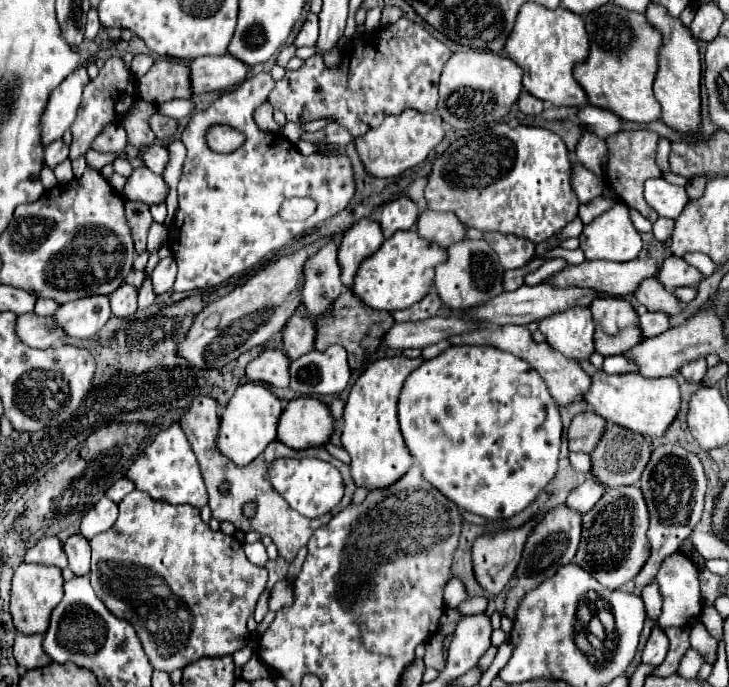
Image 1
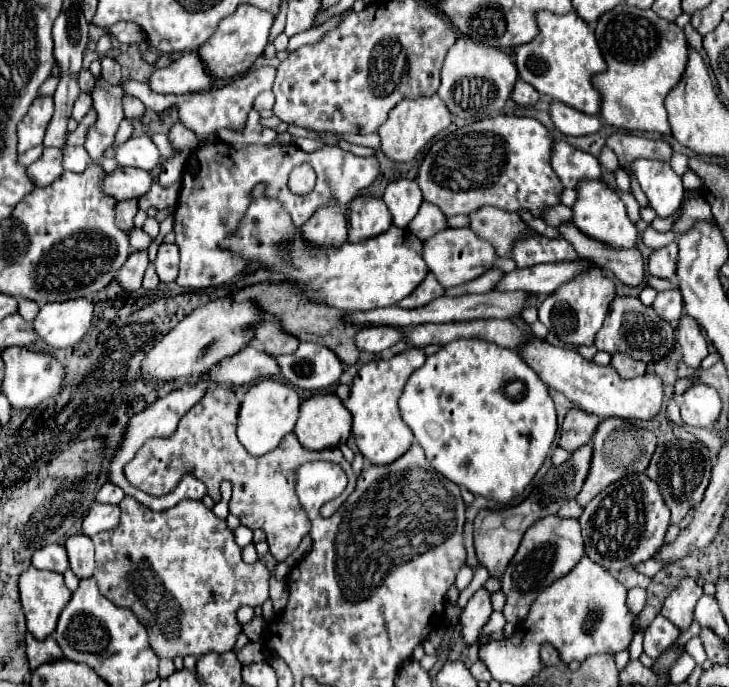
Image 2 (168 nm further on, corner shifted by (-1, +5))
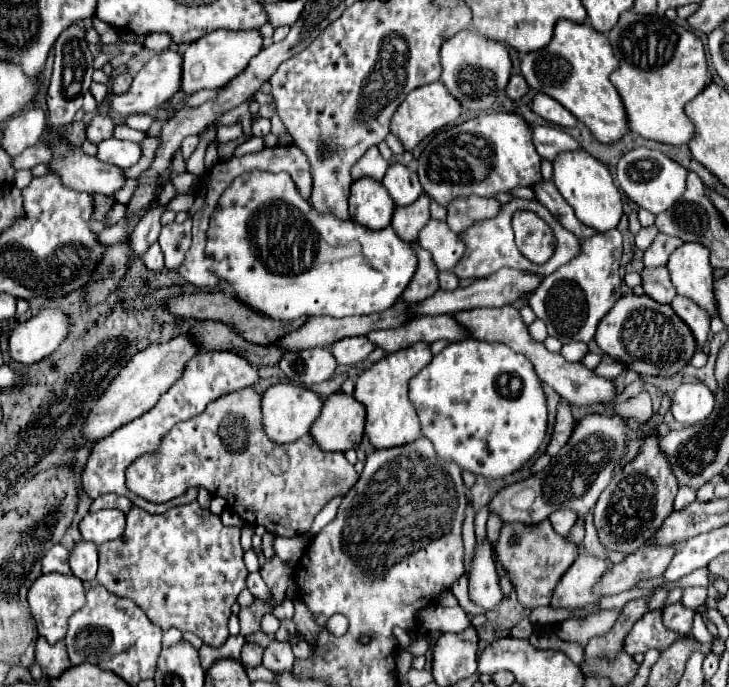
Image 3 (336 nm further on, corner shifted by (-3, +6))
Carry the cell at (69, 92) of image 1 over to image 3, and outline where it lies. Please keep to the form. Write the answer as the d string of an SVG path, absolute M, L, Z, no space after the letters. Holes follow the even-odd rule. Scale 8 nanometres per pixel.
M27 108L13 116L3 130L1 148L9 156L19 156L25 148L39 142L41 132L45 130L45 114L39 108Z

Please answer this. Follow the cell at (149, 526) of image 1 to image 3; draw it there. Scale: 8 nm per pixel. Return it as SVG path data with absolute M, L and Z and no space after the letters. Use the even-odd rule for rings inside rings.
M191 502L191 504L185 504L185 506L177 506L177 508L169 508L165 514L149 514L149 512L133 506L129 510L129 514L127 514L127 528L125 528L123 536L119 536L117 540L109 540L109 542L105 542L105 544L99 546L99 572L97 572L97 582L101 586L105 586L111 594L133 600L137 606L143 608L143 612L149 616L149 620L155 622L155 624L161 624L163 630L167 630L171 626L177 626L183 632L195 632L205 644L217 648L229 636L227 620L231 616L231 606L235 604L237 594L245 588L245 578L247 578L247 568L243 564L243 548L239 544L239 536L241 536L241 528L227 528L227 526L223 526L221 524L221 518L217 514L213 514L211 510L201 508L197 502Z

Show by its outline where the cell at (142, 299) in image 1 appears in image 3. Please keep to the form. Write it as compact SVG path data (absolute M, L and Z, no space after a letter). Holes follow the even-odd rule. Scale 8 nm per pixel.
M157 242L149 246L149 250L145 252L143 260L145 260L145 266L149 270L153 270L153 272L161 272L163 270L163 252L161 252L161 248L159 248Z

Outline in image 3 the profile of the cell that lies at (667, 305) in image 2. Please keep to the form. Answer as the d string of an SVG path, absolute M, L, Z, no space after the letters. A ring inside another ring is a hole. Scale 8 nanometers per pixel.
M643 268L641 270L641 286L647 296L657 300L659 304L669 304L677 294L667 268Z

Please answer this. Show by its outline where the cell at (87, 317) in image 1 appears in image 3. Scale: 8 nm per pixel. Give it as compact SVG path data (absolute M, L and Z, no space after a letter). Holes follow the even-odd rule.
M45 308L21 322L9 336L9 358L23 366L43 360L69 334L69 322L57 308Z

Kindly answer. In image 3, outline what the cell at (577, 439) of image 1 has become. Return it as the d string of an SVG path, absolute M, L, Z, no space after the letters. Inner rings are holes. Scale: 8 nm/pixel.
M561 402L557 406L557 420L555 420L555 428L553 428L553 434L551 434L551 442L547 446L549 456L555 456L561 450L561 446L569 440L573 426L575 426L575 418L571 414L571 408L569 408L567 402Z

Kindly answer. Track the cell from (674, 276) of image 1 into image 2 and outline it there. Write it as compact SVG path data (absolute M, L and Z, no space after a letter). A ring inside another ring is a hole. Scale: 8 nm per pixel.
M671 243L671 245L651 253L647 271L653 277L661 277L661 279L671 279L673 281L675 279L675 265L677 265L677 245Z

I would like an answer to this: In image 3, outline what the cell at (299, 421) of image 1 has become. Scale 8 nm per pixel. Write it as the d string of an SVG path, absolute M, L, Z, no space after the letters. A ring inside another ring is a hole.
M343 392L329 396L311 434L321 450L347 452L355 448L365 434L365 406Z

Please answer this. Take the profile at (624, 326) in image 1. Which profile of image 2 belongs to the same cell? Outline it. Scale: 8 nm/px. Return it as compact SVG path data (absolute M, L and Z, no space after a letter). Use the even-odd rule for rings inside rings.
M615 297L611 309L607 313L607 321L599 329L595 337L595 347L607 353L631 353L635 359L643 359L645 363L653 363L665 357L675 345L673 327L663 321L651 307L645 307L637 297Z

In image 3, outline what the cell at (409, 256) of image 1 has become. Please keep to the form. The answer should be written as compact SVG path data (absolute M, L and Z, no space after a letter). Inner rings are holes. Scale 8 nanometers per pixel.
M247 172L245 176L237 176L237 180L233 180L233 184L223 192L221 200L217 202L217 208L211 216L209 228L207 228L207 246L205 246L205 260L211 272L215 272L225 284L231 286L233 296L249 306L255 308L255 312L261 312L261 316L269 316L269 320L297 320L301 316L335 316L335 318L345 318L345 316L361 316L361 314L375 314L375 312L383 312L385 308L391 308L403 294L403 290L407 288L409 280L415 274L417 268L417 256L411 248L409 242L401 240L391 226L383 228L383 230L369 230L361 224L355 224L353 220L341 220L333 214L321 214L317 212L311 202L307 202L305 198L301 198L301 194L297 192L297 186L293 182L293 178L285 172L281 174L273 174L273 172Z

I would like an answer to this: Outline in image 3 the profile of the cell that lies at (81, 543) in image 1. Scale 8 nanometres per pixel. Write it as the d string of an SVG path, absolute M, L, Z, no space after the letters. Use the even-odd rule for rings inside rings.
M79 542L71 552L71 572L85 582L95 580L97 574L97 546L93 542Z

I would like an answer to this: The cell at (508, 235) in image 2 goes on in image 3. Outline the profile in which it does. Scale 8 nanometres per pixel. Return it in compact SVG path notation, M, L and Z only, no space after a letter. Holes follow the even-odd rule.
M465 196L461 200L453 200L453 204L447 204L447 226L453 232L463 232L473 222L493 218L497 212L499 202L495 198Z

